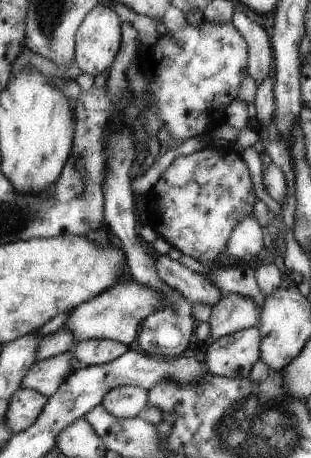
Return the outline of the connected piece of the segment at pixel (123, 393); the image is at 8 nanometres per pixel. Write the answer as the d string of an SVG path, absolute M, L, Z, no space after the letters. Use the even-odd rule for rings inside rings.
M116 386L104 393L100 405L118 419L139 415L146 405L148 392L136 386Z

